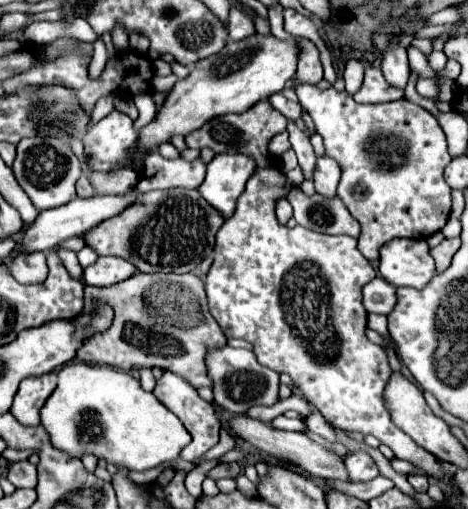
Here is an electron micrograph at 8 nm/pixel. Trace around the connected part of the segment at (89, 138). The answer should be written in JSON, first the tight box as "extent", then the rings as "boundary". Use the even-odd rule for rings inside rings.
{"extent":[83,111,137,171],"boundary":[[[111,111],[97,121],[83,137],[89,167],[97,171],[111,171],[117,167],[129,167],[127,149],[135,145],[137,131],[133,119],[121,111]]]}

